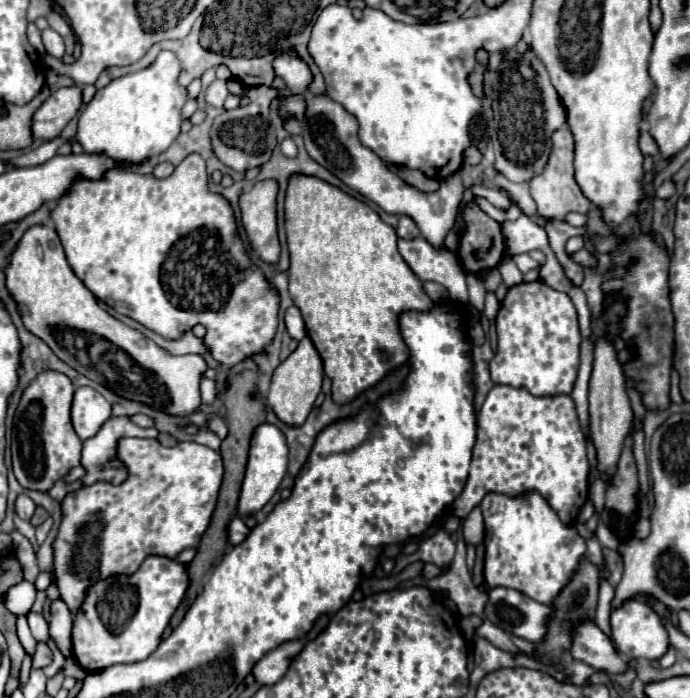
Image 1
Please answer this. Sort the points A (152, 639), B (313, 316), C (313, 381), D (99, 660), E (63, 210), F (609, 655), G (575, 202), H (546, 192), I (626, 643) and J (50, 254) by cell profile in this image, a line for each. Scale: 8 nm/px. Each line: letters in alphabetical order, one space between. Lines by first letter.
A D
B
C
E
F
G H
I
J

